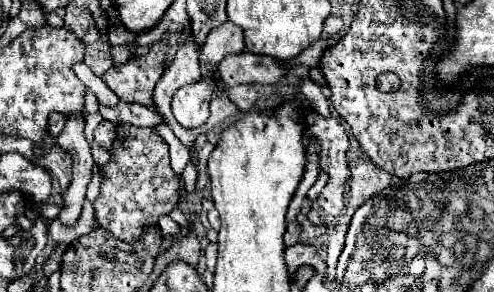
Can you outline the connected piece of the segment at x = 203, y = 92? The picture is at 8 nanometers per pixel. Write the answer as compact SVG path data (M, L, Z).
M201 78L195 84L187 84L173 94L173 116L185 128L197 128L209 118L209 102L213 94L213 80Z

